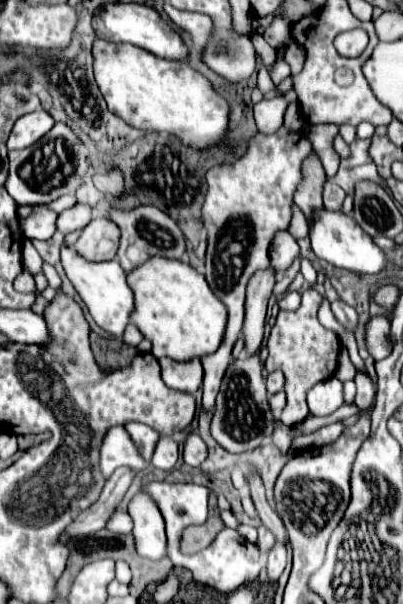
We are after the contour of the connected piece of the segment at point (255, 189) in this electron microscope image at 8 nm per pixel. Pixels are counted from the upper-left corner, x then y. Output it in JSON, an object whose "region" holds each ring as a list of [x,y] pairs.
{"region":[[[280,127],[274,135],[256,133],[248,139],[246,151],[234,161],[212,167],[206,173],[208,193],[202,207],[202,219],[208,229],[208,251],[206,251],[206,281],[212,293],[228,309],[228,325],[224,341],[216,353],[202,357],[204,367],[204,409],[214,409],[214,399],[220,389],[220,381],[230,363],[232,347],[240,335],[244,321],[244,291],[254,271],[270,265],[268,249],[274,233],[286,229],[292,217],[292,197],[302,179],[300,165],[312,151],[312,143],[304,133],[288,131]]]}

